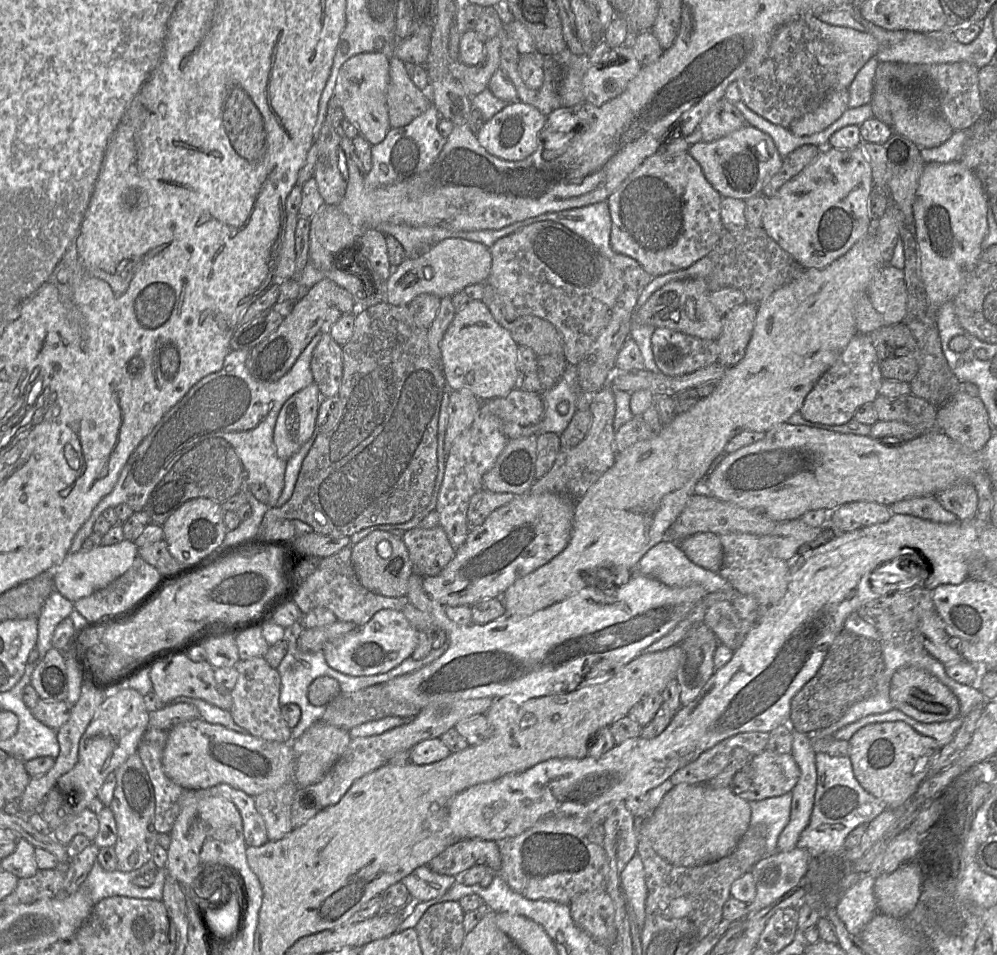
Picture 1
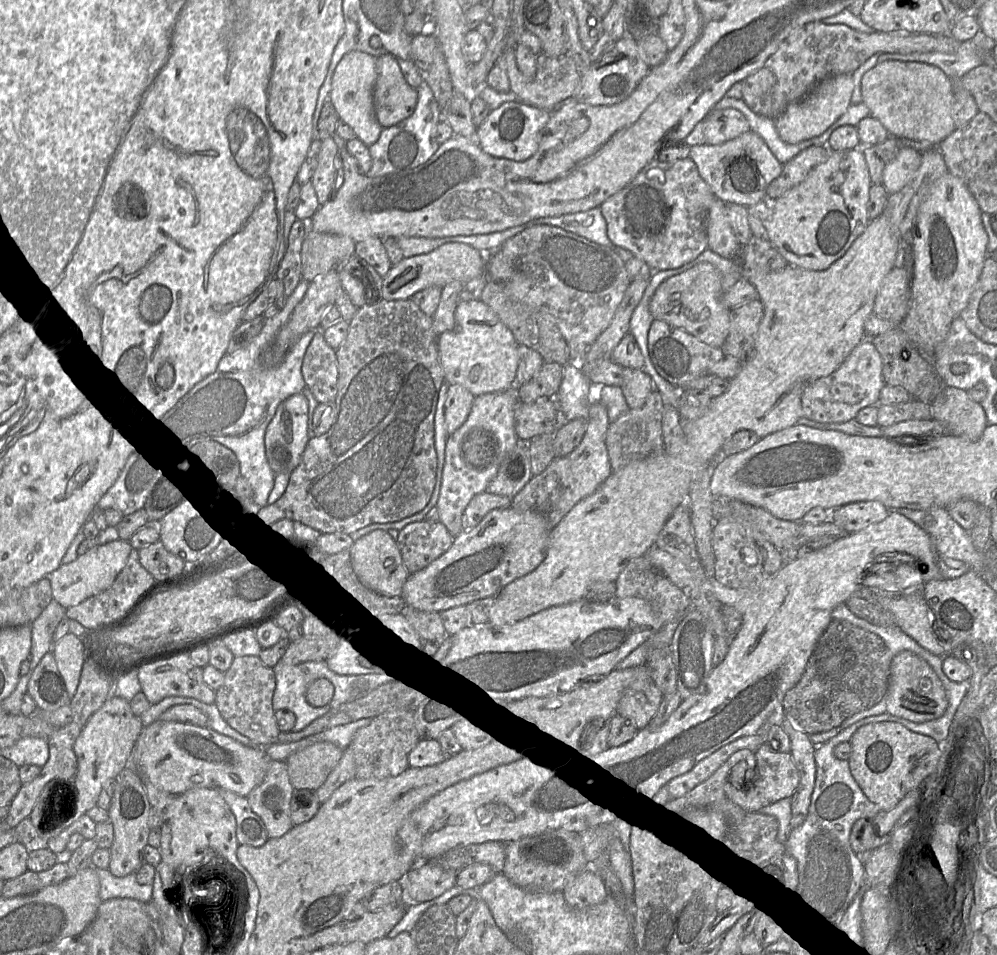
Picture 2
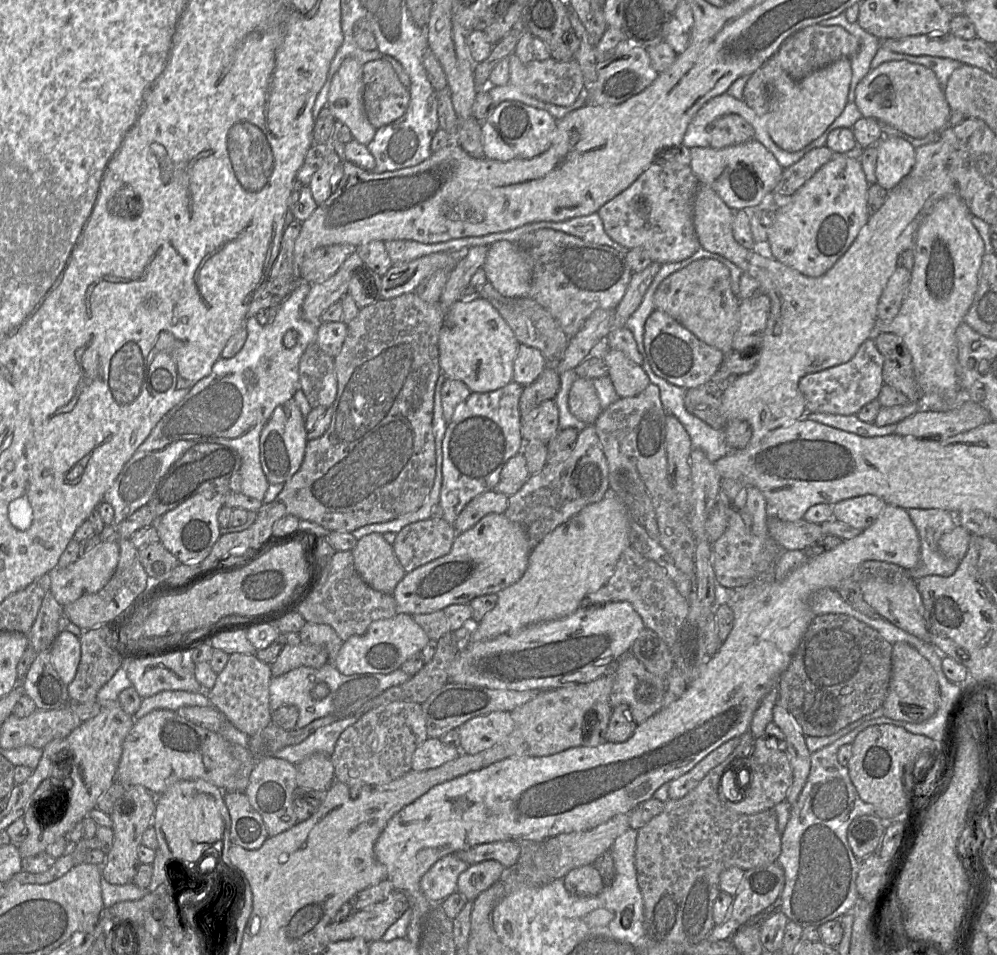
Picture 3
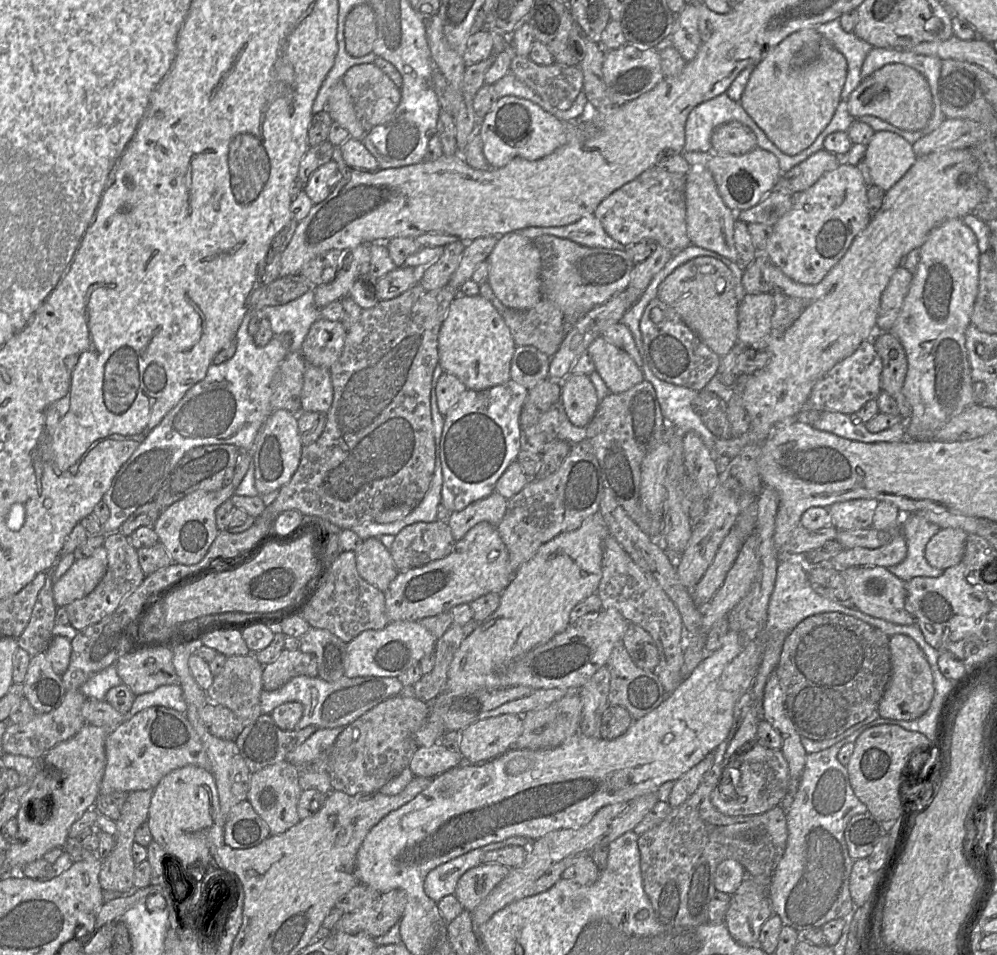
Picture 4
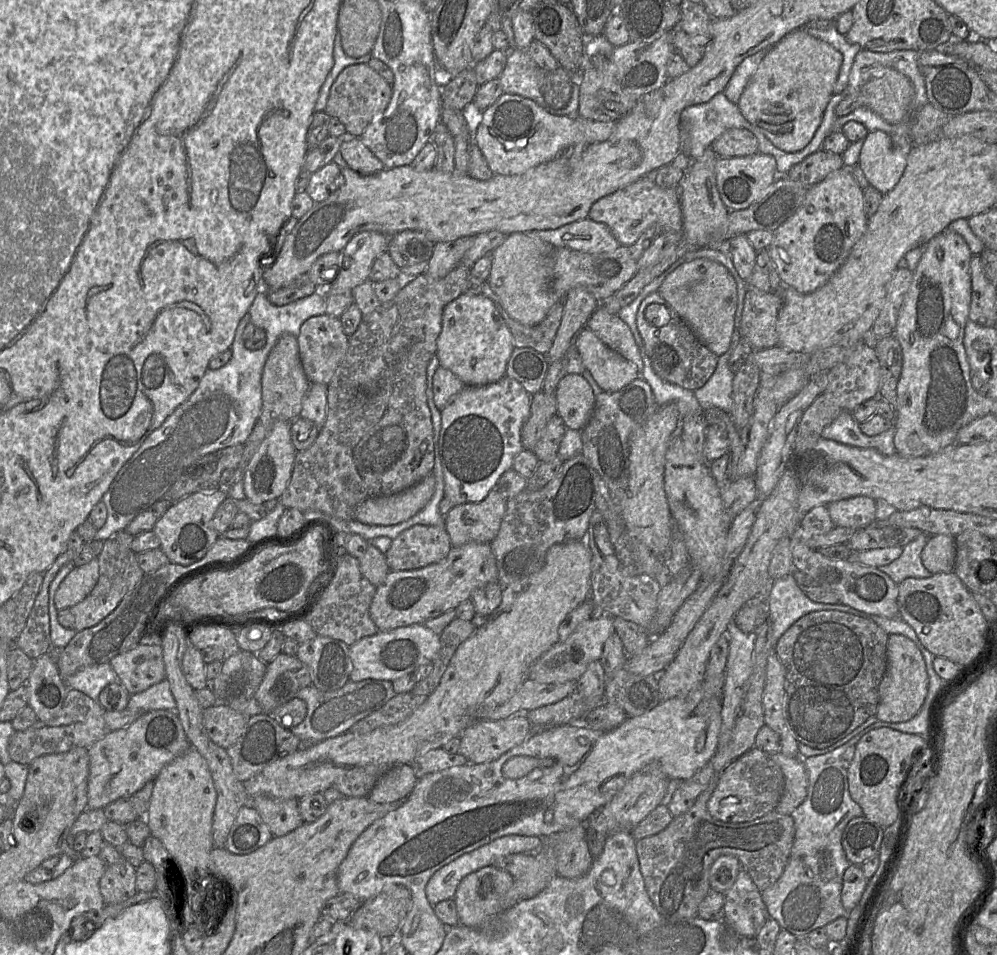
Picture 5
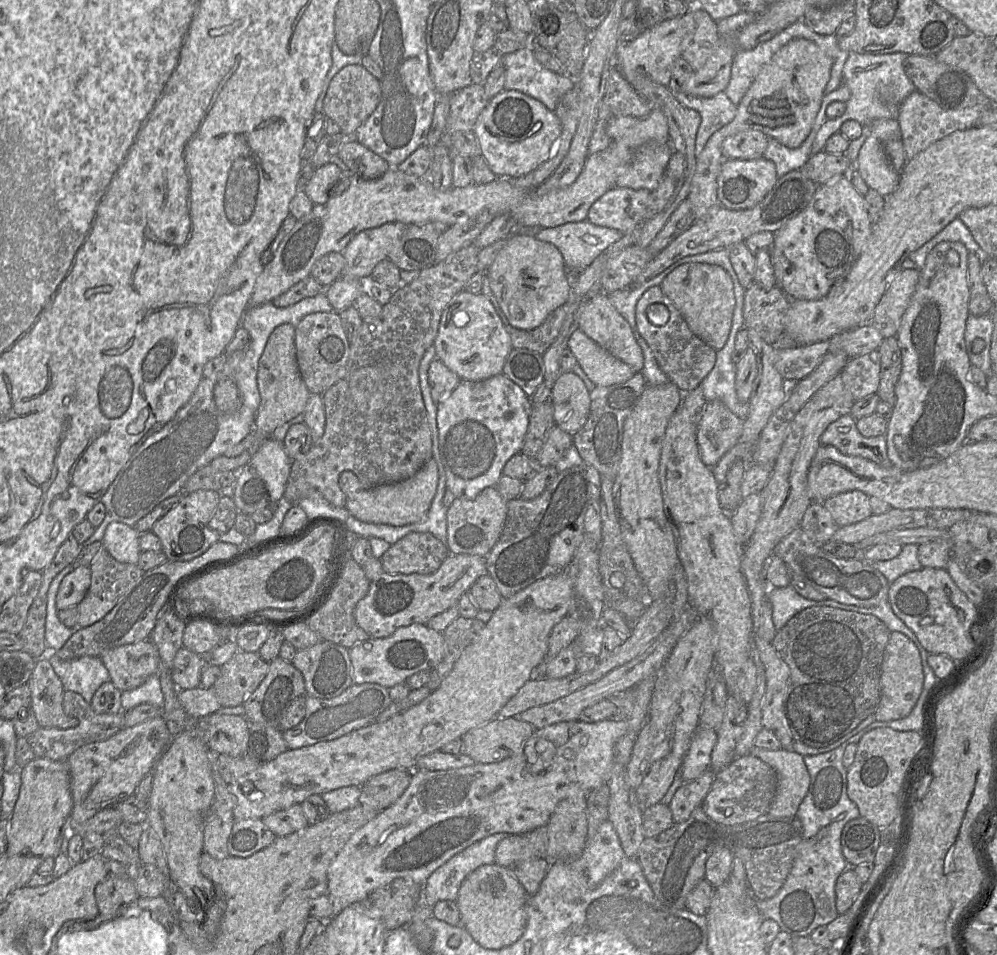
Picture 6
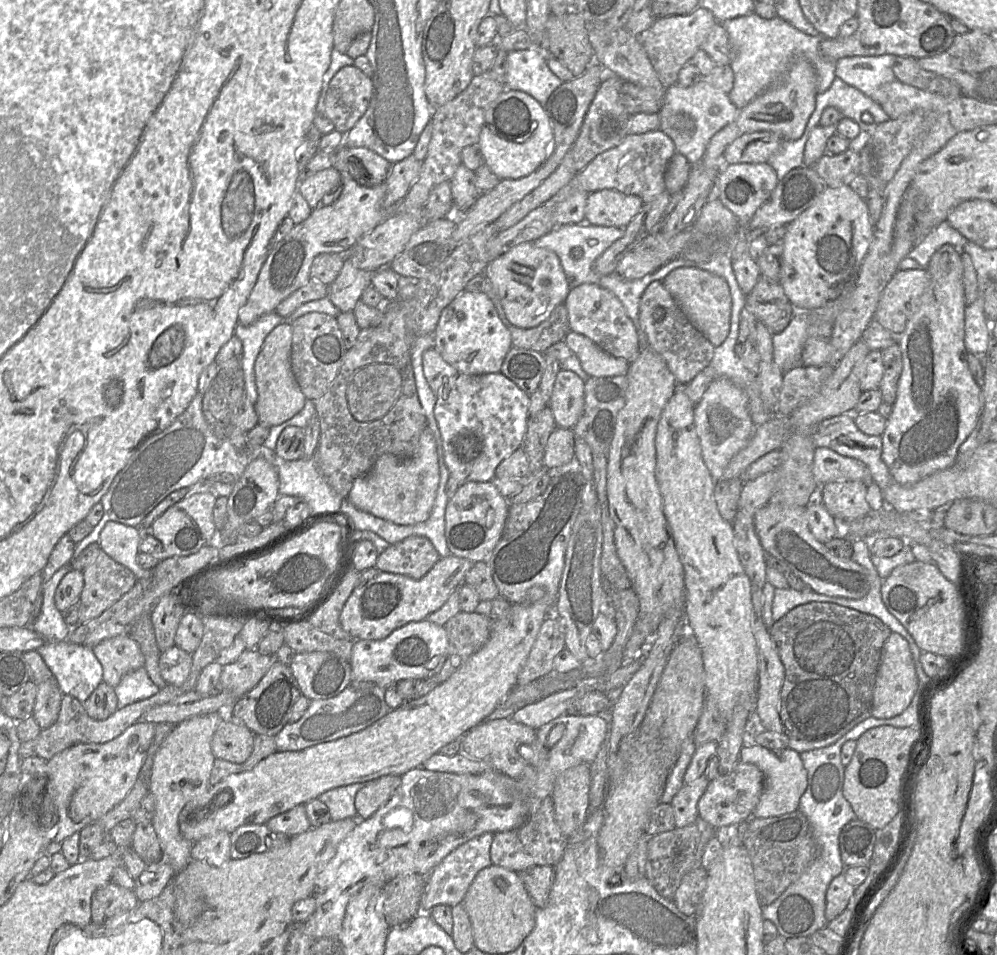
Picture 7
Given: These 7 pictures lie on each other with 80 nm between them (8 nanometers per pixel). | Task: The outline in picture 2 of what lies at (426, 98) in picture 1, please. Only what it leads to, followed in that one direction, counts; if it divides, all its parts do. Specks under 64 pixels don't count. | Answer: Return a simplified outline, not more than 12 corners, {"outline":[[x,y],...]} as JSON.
{"outline":[[393,55],[375,58],[374,111],[387,128],[413,114],[418,94]]}

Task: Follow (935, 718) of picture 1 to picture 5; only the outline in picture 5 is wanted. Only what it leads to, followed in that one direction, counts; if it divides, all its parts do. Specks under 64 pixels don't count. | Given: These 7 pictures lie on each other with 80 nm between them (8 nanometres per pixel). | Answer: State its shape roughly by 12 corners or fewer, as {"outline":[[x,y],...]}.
{"outline":[[889,635],[875,716],[906,722],[922,708],[929,676],[916,644]]}

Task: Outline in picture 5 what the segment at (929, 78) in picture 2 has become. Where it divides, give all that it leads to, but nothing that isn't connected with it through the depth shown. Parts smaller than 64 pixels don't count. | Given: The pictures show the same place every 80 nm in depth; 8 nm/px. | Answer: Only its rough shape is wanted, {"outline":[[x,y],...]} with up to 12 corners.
{"outline":[[895,69],[848,94],[843,117],[867,107],[889,123],[912,116],[914,89]]}

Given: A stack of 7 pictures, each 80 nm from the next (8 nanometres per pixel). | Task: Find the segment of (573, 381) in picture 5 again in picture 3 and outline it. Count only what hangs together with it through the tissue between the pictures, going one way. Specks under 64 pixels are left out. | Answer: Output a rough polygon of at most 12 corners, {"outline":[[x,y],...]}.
{"outline":[[591,379],[569,391],[571,413],[594,424],[603,410]]}

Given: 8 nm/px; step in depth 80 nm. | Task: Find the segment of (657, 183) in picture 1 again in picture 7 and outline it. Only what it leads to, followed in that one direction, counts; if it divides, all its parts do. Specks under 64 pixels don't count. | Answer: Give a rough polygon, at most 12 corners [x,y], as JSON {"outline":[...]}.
{"outline":[[617,190],[589,193],[585,223],[625,228],[642,199]]}

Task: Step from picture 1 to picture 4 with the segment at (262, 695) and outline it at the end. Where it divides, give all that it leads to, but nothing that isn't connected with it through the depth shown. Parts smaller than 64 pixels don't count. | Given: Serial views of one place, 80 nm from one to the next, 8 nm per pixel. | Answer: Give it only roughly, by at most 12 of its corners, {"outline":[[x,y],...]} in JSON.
{"outline":[[228,656],[205,691],[245,727],[262,714],[263,665]]}

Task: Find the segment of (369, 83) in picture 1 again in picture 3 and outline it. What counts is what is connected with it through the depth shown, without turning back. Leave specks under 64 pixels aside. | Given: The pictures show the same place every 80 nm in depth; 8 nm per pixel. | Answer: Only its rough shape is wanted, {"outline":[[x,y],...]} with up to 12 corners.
{"outline":[[347,57],[332,78],[326,106],[367,146],[362,64]]}

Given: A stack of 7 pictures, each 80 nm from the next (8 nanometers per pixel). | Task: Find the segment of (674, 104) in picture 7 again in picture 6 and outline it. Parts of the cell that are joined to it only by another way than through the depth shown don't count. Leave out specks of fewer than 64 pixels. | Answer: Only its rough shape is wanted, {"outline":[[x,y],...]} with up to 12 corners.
{"outline":[[674,88],[684,107],[700,115],[697,158],[712,134],[735,118],[724,92],[704,98]]}

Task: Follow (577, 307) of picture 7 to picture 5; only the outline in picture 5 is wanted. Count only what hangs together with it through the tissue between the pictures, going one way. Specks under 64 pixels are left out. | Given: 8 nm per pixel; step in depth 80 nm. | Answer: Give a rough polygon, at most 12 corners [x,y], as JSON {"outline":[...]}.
{"outline":[[599,306],[585,327],[635,364],[644,363],[630,328]]}

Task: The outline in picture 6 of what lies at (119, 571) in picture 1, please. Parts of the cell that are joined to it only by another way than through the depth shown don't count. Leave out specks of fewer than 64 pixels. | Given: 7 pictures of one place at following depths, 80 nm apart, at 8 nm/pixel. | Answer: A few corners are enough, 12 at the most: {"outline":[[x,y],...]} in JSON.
{"outline":[[89,566],[61,581],[55,598],[58,611],[77,606],[90,583]]}

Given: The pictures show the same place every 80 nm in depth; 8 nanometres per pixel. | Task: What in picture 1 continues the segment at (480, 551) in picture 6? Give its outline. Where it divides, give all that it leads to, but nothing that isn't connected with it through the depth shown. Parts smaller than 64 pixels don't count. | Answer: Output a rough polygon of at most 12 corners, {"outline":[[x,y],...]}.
{"outline":[[485,488],[470,499],[469,529],[483,524],[494,510],[515,494]]}

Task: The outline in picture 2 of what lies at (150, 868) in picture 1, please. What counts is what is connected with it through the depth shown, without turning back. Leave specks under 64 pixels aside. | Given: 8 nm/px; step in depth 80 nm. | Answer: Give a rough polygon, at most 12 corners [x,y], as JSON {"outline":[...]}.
{"outline":[[95,870],[102,901],[131,898],[151,902],[153,886],[140,885],[136,872],[116,877]]}

